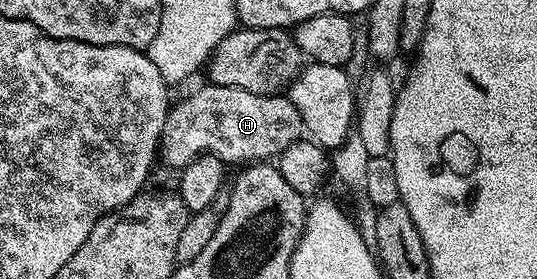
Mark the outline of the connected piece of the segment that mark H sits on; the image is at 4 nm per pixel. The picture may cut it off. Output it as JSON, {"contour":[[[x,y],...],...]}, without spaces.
{"contour":[[[209,82],[186,97],[170,107],[159,143],[160,163],[174,170],[186,168],[196,156],[203,155],[219,158],[227,166],[269,162],[302,139],[301,115],[288,95],[260,96]]]}

